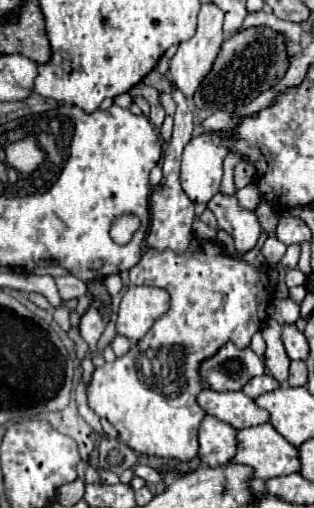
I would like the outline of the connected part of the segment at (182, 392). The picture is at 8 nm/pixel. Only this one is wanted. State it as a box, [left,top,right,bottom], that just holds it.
[86,238,272,462]

